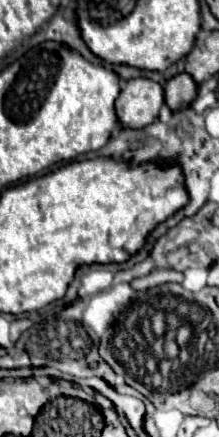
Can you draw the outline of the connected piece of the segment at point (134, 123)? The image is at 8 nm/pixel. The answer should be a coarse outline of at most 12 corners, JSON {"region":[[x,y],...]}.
{"region":[[121,80],[117,118],[131,130],[149,126],[163,106],[157,82]]}

